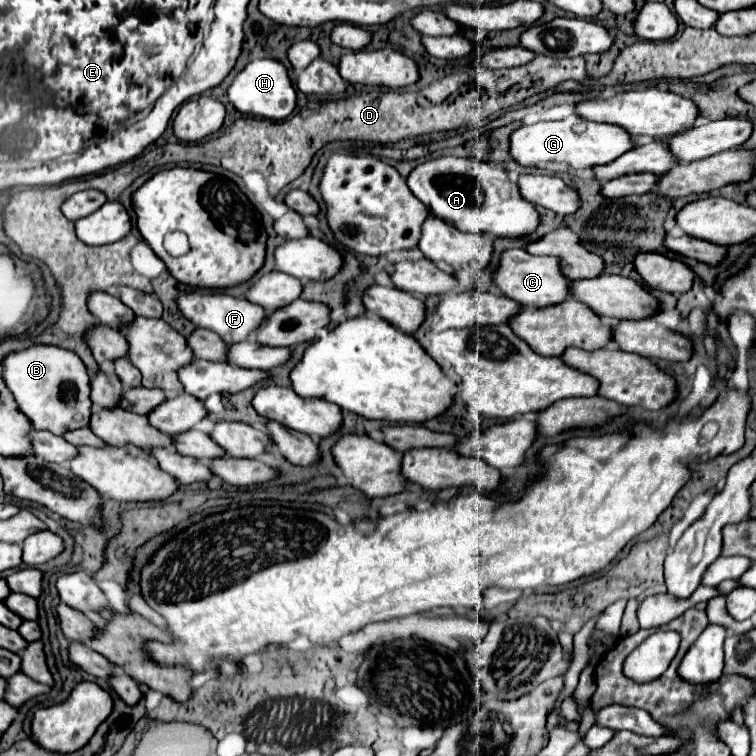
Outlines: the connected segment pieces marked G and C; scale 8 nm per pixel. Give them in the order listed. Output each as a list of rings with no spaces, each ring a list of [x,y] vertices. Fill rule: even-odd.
[[[572,115],[562,121],[548,121],[548,123],[534,123],[528,127],[520,127],[510,137],[512,143],[512,157],[524,167],[538,167],[550,173],[564,173],[568,167],[572,169],[592,169],[598,165],[608,165],[618,159],[624,151],[636,147],[630,139],[628,131],[620,125],[612,123],[596,123]]]
[[[510,249],[502,255],[502,263],[494,275],[496,287],[510,299],[524,307],[550,307],[562,303],[570,297],[570,279],[560,271],[560,259],[554,257],[534,257],[524,249]]]

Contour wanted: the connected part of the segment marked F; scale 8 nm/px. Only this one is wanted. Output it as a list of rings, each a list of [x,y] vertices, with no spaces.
[[[196,291],[196,293],[190,293],[190,295],[180,295],[180,311],[184,311],[184,315],[188,315],[188,319],[196,327],[210,329],[210,331],[218,333],[228,345],[250,339],[250,335],[256,333],[266,321],[266,311],[260,305],[254,305],[248,299],[230,297],[226,293]]]

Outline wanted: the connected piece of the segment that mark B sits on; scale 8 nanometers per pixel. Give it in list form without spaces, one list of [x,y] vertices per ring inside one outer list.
[[[34,345],[8,355],[4,359],[4,381],[14,393],[20,411],[32,419],[34,429],[38,431],[64,435],[66,431],[74,431],[90,423],[90,375],[80,357],[72,351],[52,345]]]

